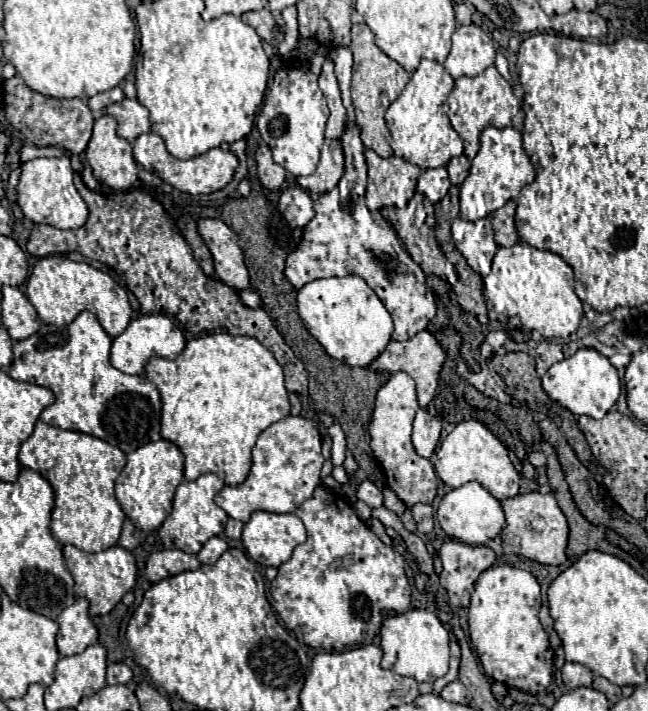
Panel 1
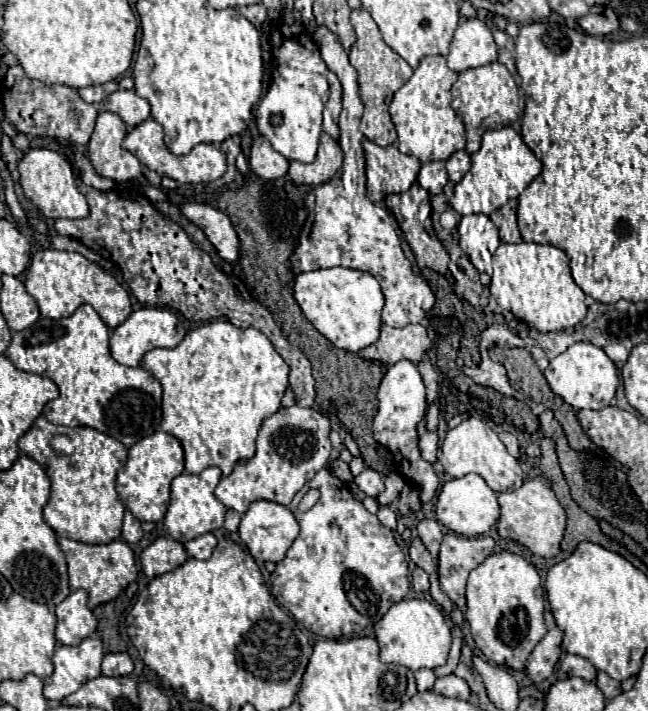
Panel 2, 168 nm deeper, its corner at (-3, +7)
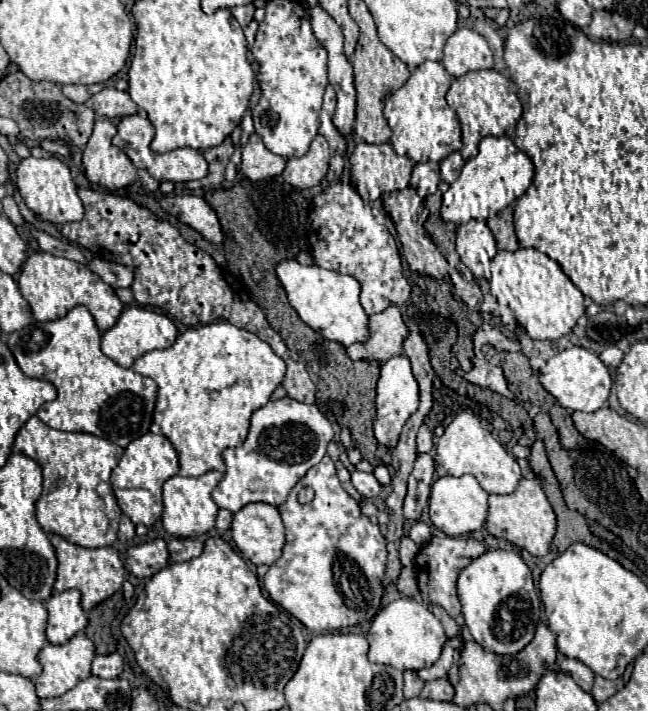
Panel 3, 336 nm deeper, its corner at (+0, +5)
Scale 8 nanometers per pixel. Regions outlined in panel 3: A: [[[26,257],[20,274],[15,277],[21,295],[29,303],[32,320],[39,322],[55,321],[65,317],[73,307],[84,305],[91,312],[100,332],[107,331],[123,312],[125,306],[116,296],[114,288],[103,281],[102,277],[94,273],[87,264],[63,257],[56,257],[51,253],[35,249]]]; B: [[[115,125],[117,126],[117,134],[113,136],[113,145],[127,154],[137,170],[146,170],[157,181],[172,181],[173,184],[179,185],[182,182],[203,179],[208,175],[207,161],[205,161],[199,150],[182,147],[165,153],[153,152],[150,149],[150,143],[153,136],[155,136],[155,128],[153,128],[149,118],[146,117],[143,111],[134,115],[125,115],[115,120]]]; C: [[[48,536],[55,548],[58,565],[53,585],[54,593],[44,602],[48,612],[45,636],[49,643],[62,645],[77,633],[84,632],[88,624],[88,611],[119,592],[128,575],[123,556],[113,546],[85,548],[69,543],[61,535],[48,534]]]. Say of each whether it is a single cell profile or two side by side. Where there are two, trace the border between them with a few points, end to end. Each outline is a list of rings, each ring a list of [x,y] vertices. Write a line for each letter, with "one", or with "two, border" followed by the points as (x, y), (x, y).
A: one
B: one
C: two, border (54, 592), (76, 588), (80, 593), (80, 606), (86, 615)

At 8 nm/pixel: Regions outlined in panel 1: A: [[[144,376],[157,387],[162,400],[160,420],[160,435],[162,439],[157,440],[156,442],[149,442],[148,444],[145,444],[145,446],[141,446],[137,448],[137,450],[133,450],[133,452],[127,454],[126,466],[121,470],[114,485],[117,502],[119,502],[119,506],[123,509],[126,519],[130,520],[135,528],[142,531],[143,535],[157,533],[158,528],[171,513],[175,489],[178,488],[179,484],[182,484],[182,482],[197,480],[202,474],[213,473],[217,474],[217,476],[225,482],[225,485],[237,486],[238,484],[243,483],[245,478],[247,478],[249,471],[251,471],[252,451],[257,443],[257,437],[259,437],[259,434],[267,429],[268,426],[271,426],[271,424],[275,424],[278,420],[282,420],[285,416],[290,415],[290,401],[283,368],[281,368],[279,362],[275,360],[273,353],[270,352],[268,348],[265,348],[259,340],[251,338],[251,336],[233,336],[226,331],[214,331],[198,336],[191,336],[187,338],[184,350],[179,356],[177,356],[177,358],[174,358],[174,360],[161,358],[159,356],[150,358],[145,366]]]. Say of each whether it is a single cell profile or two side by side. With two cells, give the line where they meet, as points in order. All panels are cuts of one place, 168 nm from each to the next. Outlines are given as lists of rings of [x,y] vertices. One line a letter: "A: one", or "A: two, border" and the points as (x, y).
A: two, border (162, 439), (171, 441), (181, 452), (184, 480)

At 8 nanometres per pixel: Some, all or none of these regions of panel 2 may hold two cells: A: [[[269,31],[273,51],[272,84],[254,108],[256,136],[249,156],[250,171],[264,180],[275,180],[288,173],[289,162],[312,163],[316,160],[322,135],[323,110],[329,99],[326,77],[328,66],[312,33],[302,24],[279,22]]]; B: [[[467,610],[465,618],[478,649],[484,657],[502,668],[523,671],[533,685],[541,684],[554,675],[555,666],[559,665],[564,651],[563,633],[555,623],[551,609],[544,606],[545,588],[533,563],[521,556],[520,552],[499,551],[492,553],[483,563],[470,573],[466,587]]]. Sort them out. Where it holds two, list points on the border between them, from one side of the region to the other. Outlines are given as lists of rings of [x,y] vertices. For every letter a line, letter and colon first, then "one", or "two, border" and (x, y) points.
A: two, border (259, 136), (264, 137), (288, 162)
B: two, border (545, 610), (542, 616), (546, 625), (546, 632), (529, 654), (525, 664), (525, 671)

